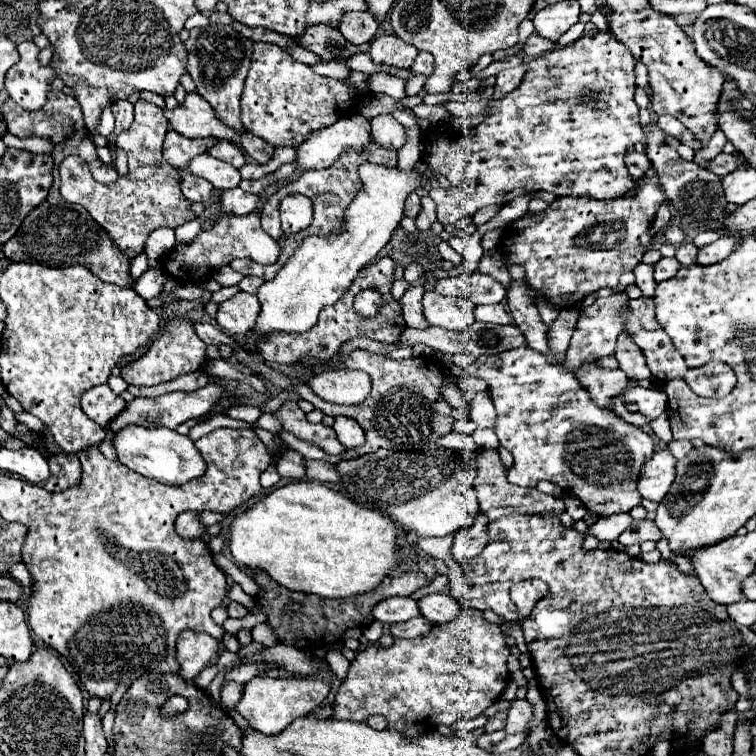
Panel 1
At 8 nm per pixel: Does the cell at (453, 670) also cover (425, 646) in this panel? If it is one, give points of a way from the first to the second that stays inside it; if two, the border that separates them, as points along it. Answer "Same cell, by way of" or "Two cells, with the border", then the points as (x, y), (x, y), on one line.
Same cell, by way of (425, 660)

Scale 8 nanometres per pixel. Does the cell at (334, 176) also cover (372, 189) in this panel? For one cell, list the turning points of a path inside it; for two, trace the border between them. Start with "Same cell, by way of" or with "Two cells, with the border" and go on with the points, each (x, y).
Two cells, with the border (344, 222), (344, 215), (348, 210), (349, 204), (354, 202), (362, 188), (359, 168), (366, 163), (375, 163), (385, 168), (396, 167)

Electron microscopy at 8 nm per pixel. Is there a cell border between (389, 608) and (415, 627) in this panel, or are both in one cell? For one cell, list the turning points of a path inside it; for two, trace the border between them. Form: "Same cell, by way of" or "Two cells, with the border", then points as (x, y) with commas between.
Two cells, with the border (391, 625), (398, 624), (399, 622), (406, 622), (407, 620), (411, 620), (411, 618), (416, 618), (417, 616), (421, 615)

